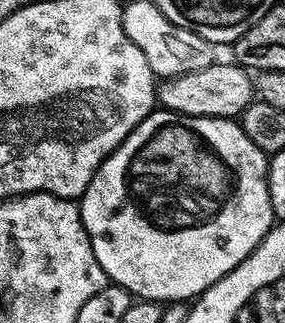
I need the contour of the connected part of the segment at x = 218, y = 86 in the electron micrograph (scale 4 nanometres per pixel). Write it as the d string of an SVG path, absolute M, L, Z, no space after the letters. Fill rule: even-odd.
M214 64L199 72L187 72L178 78L164 79L157 92L157 102L164 109L192 118L236 119L254 98L252 77L236 64L230 66Z

